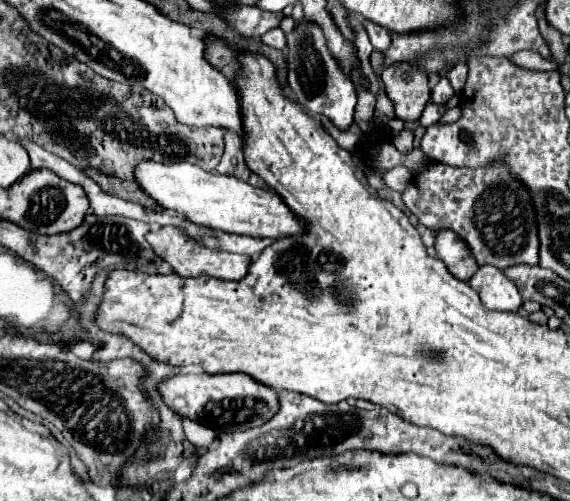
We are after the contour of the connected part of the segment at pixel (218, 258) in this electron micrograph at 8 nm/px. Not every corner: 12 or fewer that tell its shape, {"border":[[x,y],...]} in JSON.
{"border":[[177,228],[149,232],[149,246],[183,278],[241,280],[247,256],[209,252]]}

